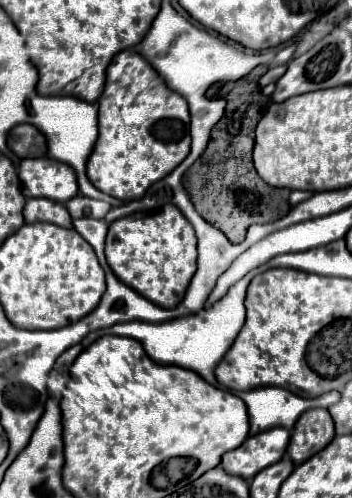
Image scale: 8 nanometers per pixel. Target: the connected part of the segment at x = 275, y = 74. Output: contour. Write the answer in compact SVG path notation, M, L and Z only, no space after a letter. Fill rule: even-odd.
M285 65L271 67L271 69L269 69L269 71L267 71L267 73L265 73L261 79L259 79L259 85L261 85L261 87L265 87L265 85L269 85L269 83L275 83L275 81L277 81L277 79L279 79L279 77L285 73L285 69L287 69Z

